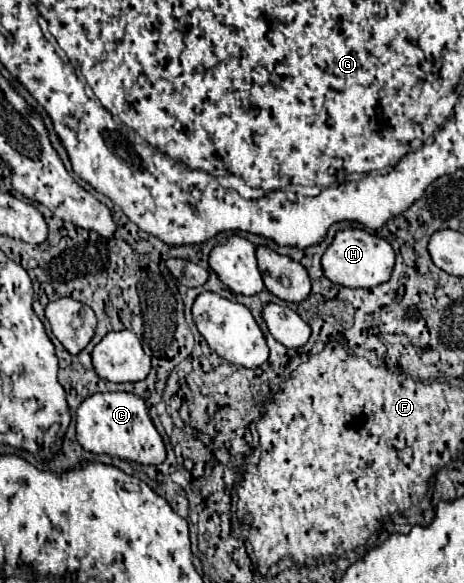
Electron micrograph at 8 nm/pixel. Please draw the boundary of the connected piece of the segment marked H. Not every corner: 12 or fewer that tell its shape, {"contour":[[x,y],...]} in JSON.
{"contour":[[363,229],[339,231],[321,257],[343,287],[389,281],[393,247]]}

